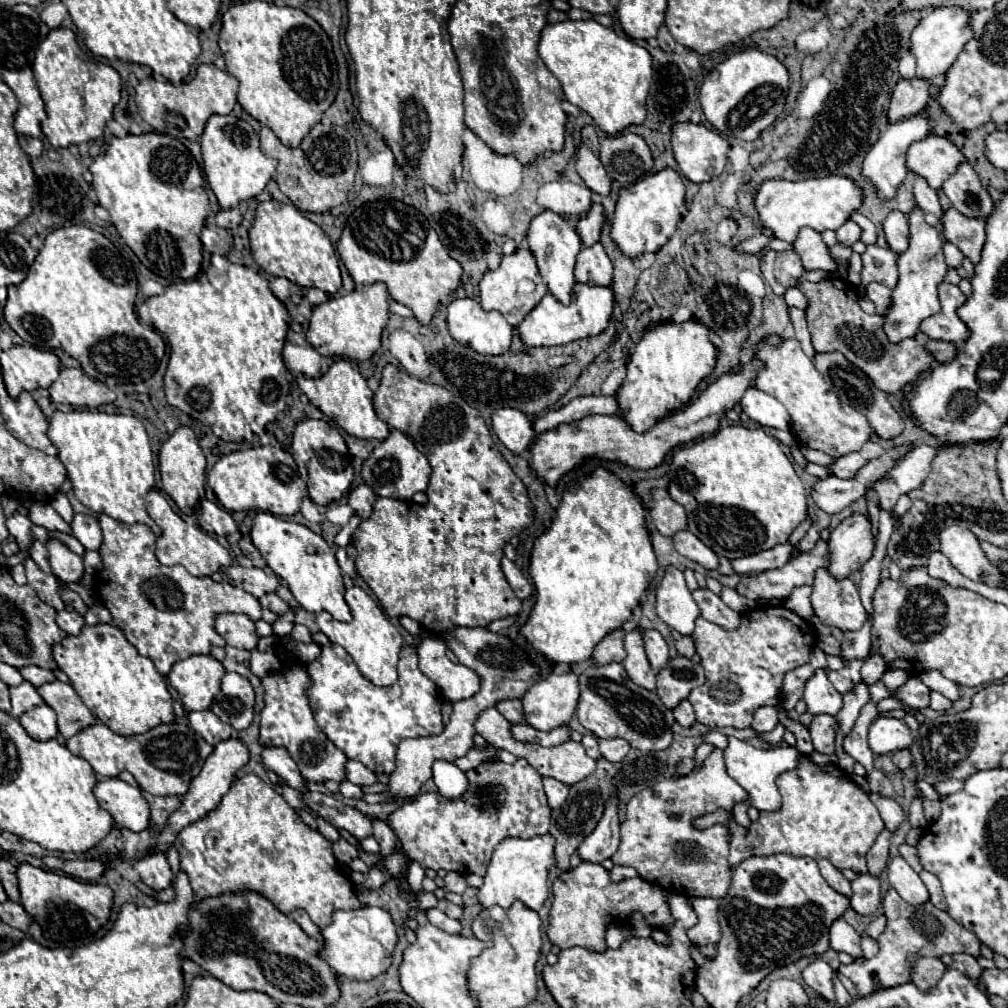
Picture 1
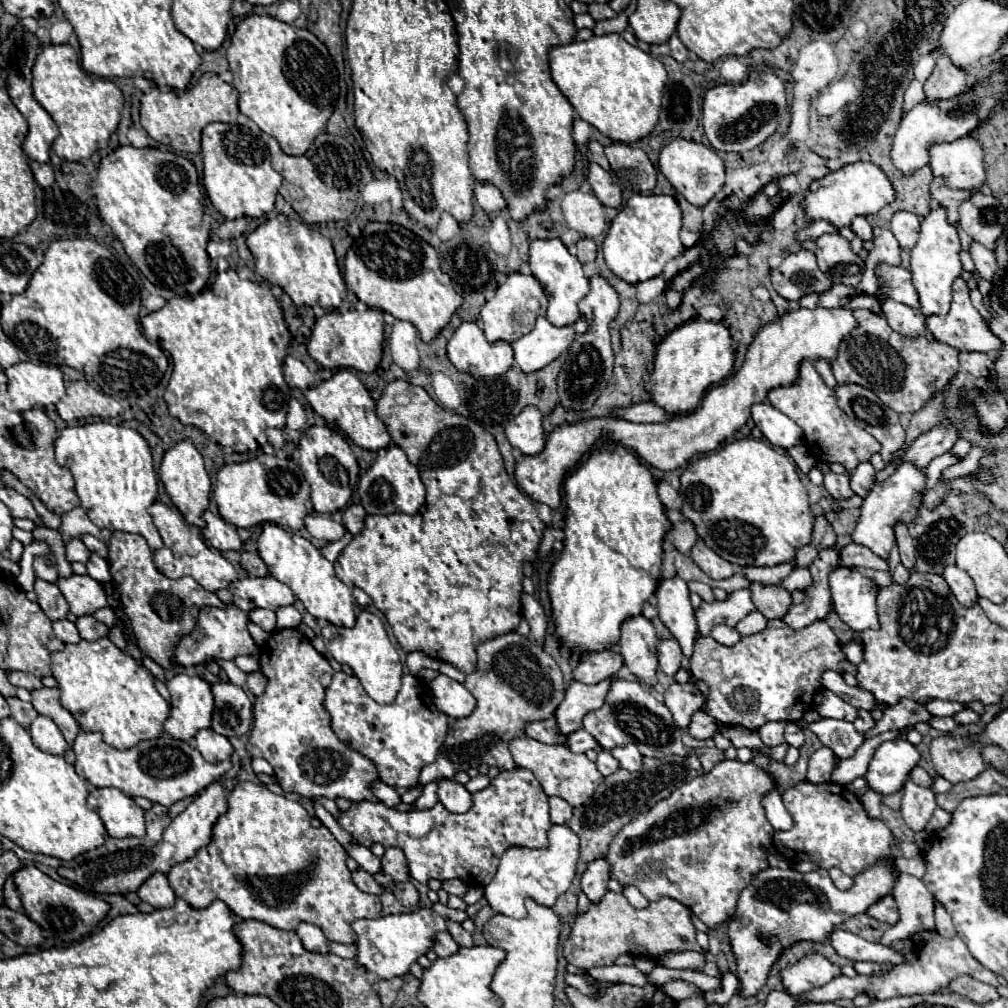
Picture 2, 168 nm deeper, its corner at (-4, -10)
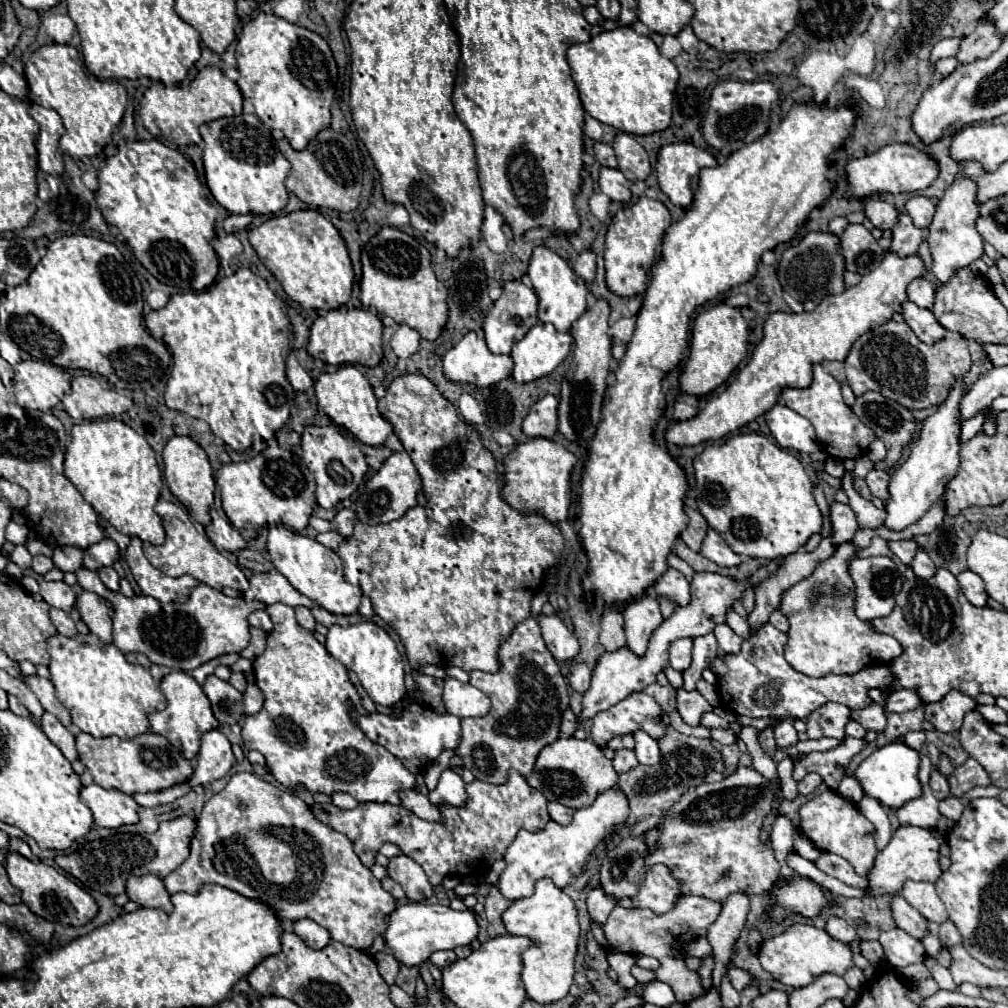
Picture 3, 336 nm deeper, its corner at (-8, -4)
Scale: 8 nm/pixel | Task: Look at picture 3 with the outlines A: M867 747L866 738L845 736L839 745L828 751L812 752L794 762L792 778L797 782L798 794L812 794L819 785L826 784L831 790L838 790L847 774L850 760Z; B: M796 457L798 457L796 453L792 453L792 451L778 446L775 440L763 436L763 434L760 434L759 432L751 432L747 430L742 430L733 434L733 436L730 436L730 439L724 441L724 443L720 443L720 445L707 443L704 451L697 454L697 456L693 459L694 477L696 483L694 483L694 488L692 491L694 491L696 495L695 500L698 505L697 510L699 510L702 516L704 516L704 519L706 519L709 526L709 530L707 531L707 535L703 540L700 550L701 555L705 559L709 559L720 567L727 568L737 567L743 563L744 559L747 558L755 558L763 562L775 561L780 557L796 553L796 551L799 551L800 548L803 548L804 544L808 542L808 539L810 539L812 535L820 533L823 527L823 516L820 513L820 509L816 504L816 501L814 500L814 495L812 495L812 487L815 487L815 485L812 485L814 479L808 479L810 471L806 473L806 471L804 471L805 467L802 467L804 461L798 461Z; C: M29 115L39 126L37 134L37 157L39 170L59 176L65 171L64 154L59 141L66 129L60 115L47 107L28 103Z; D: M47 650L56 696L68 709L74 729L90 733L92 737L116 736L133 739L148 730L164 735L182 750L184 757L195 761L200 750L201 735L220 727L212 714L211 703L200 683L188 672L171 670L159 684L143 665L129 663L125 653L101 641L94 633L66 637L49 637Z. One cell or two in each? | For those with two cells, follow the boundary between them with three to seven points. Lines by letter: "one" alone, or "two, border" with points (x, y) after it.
A: two, border (824, 781), (816, 772), (810, 771), (797, 782)
B: two, border (709, 528), (726, 543), (743, 559)
C: one
D: two, border (159, 684), (165, 706), (148, 716), (151, 729)

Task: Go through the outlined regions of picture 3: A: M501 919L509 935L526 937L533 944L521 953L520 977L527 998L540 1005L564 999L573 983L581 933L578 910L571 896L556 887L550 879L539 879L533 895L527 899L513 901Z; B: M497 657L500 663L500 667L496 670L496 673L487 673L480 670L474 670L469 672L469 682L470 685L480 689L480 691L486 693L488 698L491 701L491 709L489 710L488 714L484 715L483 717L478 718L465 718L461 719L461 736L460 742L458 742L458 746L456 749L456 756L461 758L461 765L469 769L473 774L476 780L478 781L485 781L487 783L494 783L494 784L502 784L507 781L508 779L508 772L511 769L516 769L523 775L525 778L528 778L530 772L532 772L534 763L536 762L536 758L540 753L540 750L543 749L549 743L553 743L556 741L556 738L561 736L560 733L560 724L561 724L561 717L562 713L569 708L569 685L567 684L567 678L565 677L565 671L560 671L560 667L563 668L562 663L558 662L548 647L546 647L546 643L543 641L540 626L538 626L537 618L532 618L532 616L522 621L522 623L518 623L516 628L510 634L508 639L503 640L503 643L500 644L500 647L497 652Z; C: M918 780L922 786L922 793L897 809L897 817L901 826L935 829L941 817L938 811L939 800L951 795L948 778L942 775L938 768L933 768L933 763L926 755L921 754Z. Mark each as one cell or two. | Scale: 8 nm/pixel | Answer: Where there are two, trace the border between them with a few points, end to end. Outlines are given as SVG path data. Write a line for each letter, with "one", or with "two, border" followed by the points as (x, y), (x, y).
A: one
B: one
C: two, border (932, 767), (928, 777), (928, 784), (931, 793), (938, 800)

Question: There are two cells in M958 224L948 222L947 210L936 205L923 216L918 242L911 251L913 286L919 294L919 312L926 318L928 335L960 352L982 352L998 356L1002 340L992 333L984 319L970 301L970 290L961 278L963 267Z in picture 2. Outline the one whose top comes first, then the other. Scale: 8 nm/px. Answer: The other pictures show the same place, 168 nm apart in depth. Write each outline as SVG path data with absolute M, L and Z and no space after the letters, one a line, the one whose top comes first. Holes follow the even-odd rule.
M936 205L933 211L923 216L918 242L911 251L911 275L913 286L919 294L919 312L929 315L947 315L952 300L952 287L961 278L963 267L958 224L948 222L947 210Z
M962 278L956 279L952 290L951 306L947 315L934 314L926 318L925 325L928 335L933 336L941 343L958 349L960 352L982 352L991 354L991 356L998 356L1002 350L1002 340L995 333L992 333L988 326L988 320L986 321L974 308L972 301L970 301L971 289L966 285L966 281Z

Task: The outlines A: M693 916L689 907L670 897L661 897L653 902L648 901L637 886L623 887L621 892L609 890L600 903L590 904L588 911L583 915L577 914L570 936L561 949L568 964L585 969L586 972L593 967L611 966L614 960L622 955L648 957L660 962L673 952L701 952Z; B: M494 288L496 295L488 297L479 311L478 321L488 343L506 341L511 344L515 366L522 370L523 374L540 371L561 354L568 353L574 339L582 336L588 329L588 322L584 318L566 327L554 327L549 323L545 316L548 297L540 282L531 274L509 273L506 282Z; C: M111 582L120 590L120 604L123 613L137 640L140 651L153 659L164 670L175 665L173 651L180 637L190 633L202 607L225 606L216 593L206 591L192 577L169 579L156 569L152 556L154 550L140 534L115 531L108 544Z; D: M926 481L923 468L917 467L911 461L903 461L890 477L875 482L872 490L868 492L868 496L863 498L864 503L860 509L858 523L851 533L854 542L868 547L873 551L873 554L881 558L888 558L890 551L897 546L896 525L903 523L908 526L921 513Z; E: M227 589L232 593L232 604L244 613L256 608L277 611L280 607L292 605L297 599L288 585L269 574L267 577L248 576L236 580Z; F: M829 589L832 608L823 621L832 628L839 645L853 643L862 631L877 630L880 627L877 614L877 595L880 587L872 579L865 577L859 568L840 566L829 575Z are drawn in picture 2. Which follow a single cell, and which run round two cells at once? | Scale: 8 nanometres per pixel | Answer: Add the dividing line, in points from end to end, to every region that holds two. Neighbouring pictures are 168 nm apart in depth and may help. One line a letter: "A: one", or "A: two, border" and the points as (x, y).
A: two, border (620, 892), (636, 908), (644, 908), (651, 902)
B: two, border (544, 316), (540, 315), (534, 321), (531, 329), (511, 344)
C: one
D: one
E: one
F: two, border (832, 606), (835, 612), (857, 635)

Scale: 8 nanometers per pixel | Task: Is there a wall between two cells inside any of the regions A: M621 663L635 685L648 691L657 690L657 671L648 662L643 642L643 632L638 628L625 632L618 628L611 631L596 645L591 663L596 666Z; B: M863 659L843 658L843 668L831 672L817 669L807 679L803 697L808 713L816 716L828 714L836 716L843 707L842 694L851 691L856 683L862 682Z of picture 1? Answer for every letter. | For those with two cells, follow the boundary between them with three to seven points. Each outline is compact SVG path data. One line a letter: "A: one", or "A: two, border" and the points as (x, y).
A: two, border (625, 632), (623, 646), (626, 654), (621, 662)
B: two, border (828, 671), (828, 680), (841, 694)

